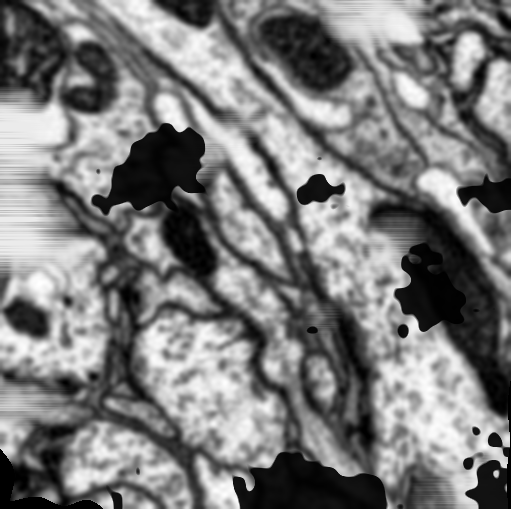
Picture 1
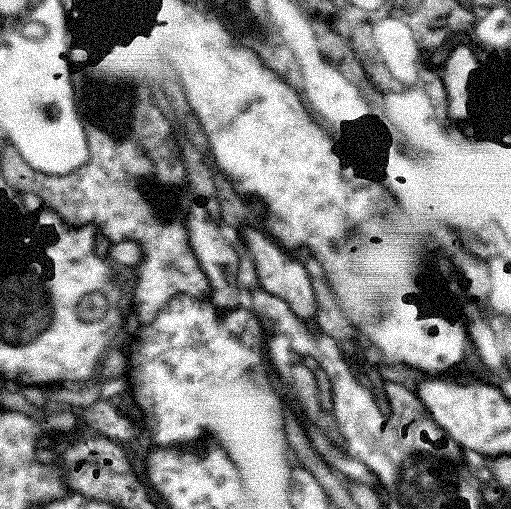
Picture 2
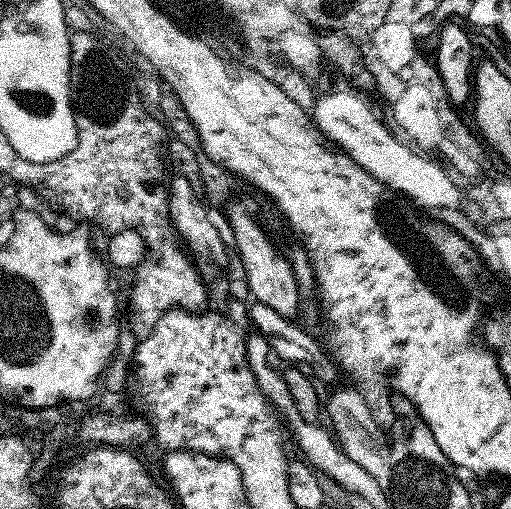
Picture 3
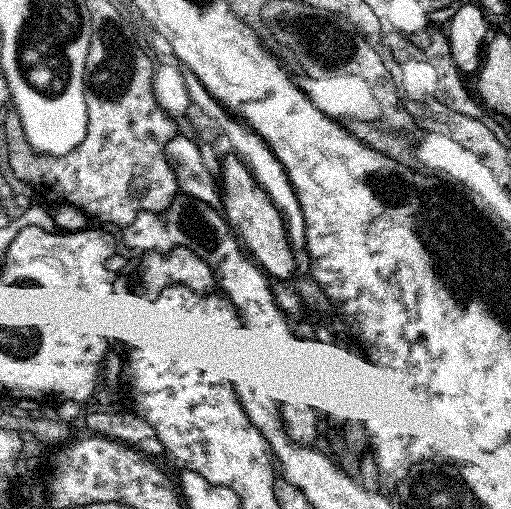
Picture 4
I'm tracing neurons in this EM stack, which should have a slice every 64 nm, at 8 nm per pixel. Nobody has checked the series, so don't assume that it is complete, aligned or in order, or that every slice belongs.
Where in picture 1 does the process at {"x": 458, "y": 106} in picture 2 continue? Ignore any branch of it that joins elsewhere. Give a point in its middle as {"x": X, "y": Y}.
{"x": 470, "y": 53}

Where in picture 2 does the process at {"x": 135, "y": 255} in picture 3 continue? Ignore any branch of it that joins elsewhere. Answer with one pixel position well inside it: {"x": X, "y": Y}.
{"x": 128, "y": 253}

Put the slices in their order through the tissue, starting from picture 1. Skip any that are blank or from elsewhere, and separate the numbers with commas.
1, 4, 3, 2

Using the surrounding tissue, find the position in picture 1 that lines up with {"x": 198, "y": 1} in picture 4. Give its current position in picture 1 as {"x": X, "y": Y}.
{"x": 200, "y": 25}

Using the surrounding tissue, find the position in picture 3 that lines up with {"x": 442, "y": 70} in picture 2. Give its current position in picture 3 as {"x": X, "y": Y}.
{"x": 437, "y": 64}

